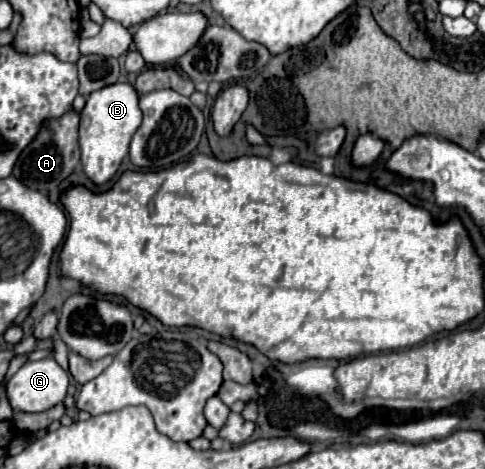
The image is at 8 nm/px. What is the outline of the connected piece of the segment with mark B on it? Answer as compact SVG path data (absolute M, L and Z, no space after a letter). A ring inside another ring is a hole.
M116 83L114 87L104 87L88 97L86 107L80 115L80 153L82 169L94 185L108 183L120 169L122 159L128 153L130 139L142 123L142 111L138 107L136 89L130 83Z

